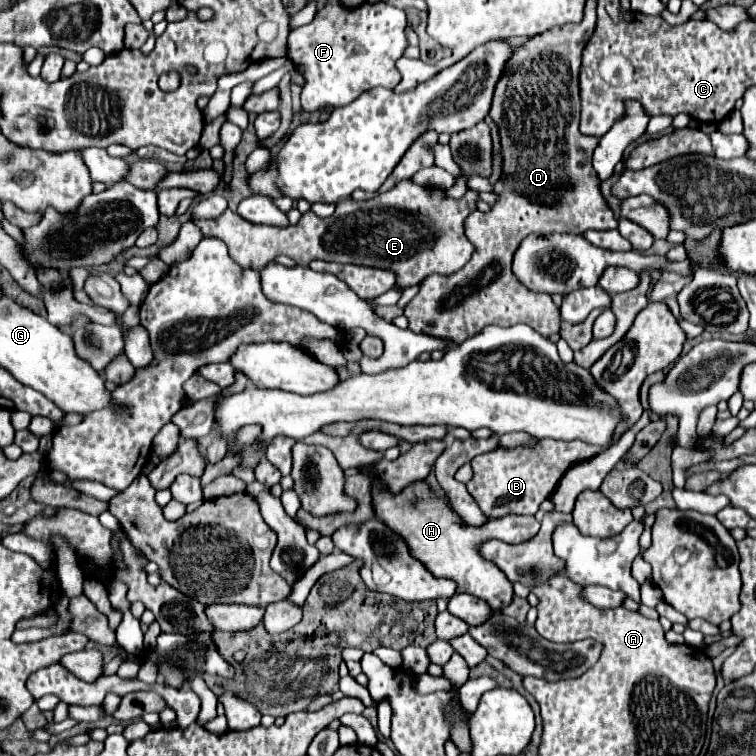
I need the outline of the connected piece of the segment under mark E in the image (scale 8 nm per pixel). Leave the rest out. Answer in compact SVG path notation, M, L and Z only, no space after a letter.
M412 180L398 182L392 190L384 194L376 194L370 200L354 202L350 198L340 200L338 208L328 218L318 218L312 210L302 214L300 222L296 226L266 226L266 224L252 224L240 214L226 210L222 218L196 222L204 236L216 236L222 238L228 246L230 258L242 266L242 268L254 268L262 270L270 260L284 254L292 258L296 264L308 266L312 260L326 260L326 262L342 262L342 264L358 264L358 266L370 266L380 270L390 270L396 274L396 288L404 290L408 286L420 284L430 274L454 274L460 270L472 256L474 246L464 234L464 220L476 210L476 202L480 200L478 190L468 190L462 198L454 200L444 190L434 186L420 186Z

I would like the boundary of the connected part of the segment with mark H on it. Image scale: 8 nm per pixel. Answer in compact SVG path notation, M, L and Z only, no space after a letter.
M412 482L406 486L400 494L390 496L384 492L378 484L374 484L374 510L380 520L386 520L394 532L402 534L414 554L434 576L438 578L448 578L456 582L456 592L468 592L484 602L490 604L494 610L502 610L512 604L514 590L512 582L506 578L502 570L498 570L494 564L486 562L480 558L476 552L478 544L488 540L488 538L498 538L498 540L530 540L532 536L538 534L540 522L534 516L524 516L524 514L508 514L502 518L490 518L486 526L474 528L466 526L458 514L446 506L444 500L436 498L424 482Z

